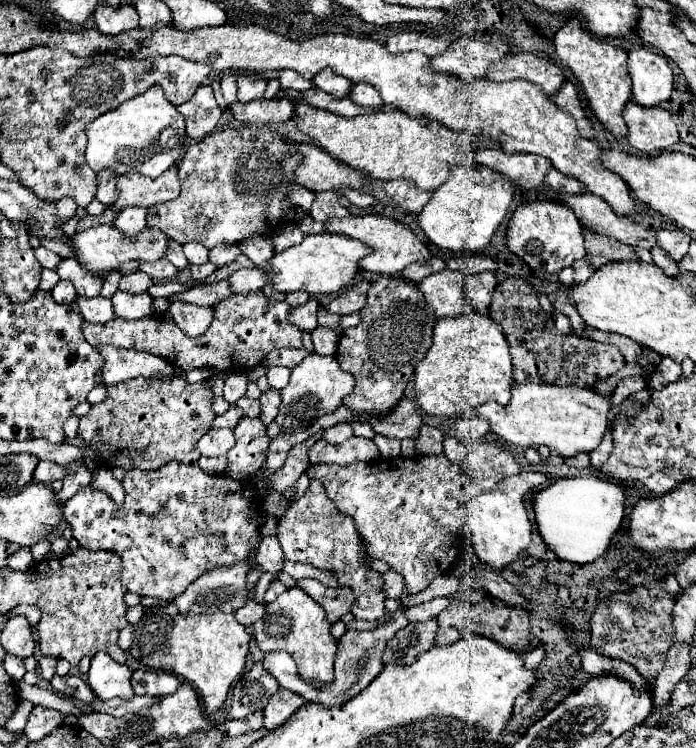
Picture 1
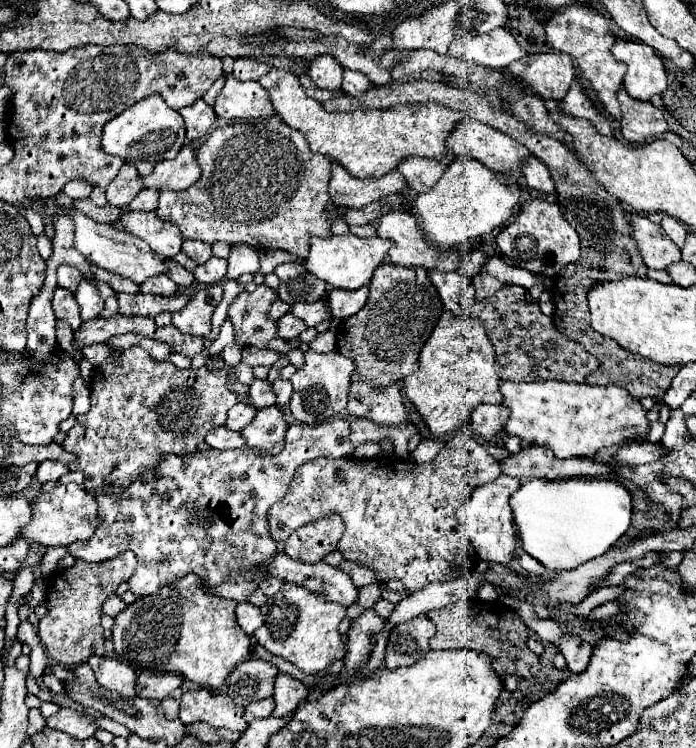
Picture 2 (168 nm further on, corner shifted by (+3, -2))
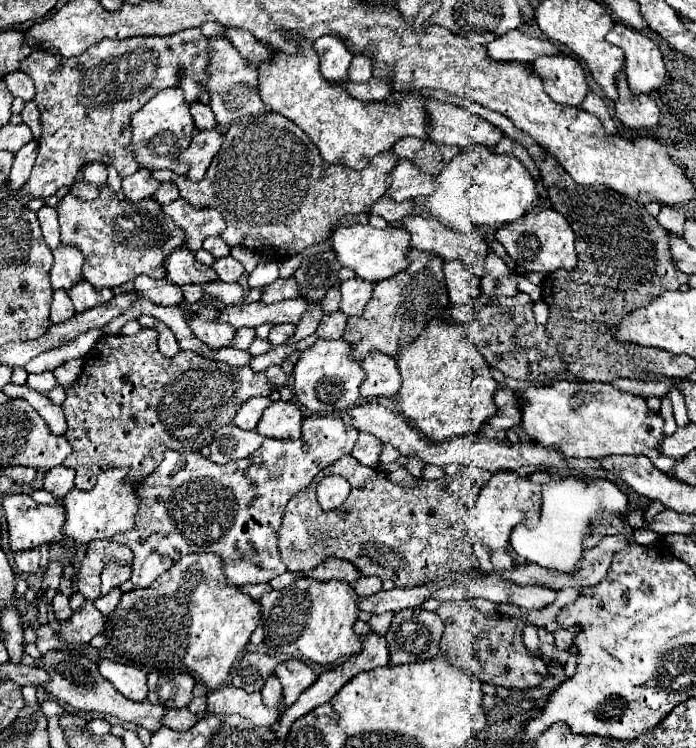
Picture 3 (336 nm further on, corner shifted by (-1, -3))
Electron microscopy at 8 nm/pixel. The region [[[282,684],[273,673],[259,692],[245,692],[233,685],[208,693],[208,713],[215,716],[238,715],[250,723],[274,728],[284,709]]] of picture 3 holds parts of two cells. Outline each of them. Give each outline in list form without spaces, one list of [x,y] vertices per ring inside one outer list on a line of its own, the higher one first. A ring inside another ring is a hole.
[[[275,673],[267,678],[260,692],[262,694],[262,701],[264,701],[266,707],[278,706],[278,703],[282,699],[282,684]]]
[[[233,685],[222,686],[208,693],[208,713],[215,716],[238,715],[250,723],[274,728],[281,719],[284,703],[266,707],[261,692],[245,692]]]

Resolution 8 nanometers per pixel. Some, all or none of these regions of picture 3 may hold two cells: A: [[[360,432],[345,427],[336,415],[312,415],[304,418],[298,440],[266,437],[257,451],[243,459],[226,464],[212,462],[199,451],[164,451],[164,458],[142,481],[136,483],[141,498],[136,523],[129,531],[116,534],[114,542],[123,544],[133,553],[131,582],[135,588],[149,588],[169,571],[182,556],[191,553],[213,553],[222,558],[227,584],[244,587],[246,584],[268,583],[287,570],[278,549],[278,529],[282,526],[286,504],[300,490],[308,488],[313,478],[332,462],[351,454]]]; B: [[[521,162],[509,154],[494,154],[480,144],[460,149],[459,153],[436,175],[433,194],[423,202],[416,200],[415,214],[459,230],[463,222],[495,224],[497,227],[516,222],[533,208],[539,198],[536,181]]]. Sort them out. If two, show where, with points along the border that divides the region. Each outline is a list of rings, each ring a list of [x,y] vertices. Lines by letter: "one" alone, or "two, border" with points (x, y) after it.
A: one
B: one

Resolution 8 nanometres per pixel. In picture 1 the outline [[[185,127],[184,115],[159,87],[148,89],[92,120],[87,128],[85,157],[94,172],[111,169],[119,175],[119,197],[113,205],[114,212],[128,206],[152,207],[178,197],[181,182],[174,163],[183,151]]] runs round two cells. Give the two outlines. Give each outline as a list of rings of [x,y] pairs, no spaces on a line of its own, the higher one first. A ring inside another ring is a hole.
[[[151,88],[92,120],[87,128],[85,157],[94,172],[111,169],[119,176],[137,172],[156,179],[182,154],[185,127],[184,115],[166,99],[162,88]]]
[[[176,164],[156,179],[137,172],[126,173],[119,176],[119,197],[113,210],[118,213],[128,206],[152,207],[175,199],[180,190],[181,182]]]

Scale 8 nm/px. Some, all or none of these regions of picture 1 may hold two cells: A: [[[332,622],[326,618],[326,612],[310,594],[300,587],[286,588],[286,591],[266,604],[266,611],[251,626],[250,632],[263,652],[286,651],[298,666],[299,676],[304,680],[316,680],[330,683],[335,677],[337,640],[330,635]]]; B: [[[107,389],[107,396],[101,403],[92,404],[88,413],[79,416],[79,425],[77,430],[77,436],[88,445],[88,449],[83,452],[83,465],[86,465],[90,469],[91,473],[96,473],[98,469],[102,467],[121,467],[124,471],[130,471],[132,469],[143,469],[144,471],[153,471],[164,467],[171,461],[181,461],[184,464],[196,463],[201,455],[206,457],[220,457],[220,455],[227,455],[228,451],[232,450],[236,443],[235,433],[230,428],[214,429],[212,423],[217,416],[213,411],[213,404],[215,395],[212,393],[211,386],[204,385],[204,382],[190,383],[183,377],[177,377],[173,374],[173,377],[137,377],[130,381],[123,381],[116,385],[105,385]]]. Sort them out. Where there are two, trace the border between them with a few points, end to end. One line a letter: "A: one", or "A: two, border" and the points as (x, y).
A: one
B: two, border (212, 429), (208, 430), (195, 443), (197, 450), (201, 454)

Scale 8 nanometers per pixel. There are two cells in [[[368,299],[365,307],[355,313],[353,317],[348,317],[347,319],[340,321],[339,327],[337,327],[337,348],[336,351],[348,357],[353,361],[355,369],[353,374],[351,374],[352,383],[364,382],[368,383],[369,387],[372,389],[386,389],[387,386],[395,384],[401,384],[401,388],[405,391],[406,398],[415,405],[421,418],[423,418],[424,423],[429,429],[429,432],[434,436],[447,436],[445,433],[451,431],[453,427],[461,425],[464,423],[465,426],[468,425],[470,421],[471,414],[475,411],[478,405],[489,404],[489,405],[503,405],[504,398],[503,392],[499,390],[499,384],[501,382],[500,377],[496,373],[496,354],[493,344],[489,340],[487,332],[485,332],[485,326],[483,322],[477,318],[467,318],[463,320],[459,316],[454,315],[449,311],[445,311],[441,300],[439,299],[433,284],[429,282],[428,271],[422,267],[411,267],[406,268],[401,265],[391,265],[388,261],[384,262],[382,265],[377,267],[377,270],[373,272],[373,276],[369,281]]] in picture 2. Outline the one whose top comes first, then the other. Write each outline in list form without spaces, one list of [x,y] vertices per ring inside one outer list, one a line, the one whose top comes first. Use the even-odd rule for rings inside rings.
[[[388,261],[377,267],[369,281],[368,299],[365,307],[353,317],[340,321],[337,327],[336,351],[353,361],[355,369],[351,374],[352,383],[368,383],[372,389],[386,389],[387,386],[401,384],[405,377],[419,368],[419,354],[429,340],[433,328],[445,312],[433,284],[429,282],[428,271],[422,267],[406,268],[391,265]]]
[[[449,311],[442,313],[437,326],[433,328],[429,340],[419,354],[419,368],[411,375],[405,377],[401,383],[401,388],[405,391],[406,398],[415,405],[421,418],[434,436],[447,436],[445,433],[451,431],[453,427],[464,423],[468,425],[471,414],[478,405],[503,405],[503,392],[499,390],[501,382],[496,373],[496,354],[493,344],[489,340],[483,322],[477,318],[467,318],[463,320],[459,316]]]

